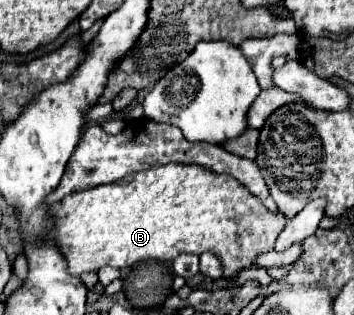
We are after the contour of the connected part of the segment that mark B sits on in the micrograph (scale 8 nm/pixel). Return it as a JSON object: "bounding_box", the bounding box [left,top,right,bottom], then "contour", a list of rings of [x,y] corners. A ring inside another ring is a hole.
{"bounding_box":[51,163,289,281],"contour":[[[167,163],[167,165],[157,165],[157,167],[151,167],[147,171],[137,171],[137,173],[131,173],[111,185],[97,185],[93,189],[85,189],[85,191],[79,191],[79,193],[73,193],[73,195],[67,195],[63,201],[55,203],[53,205],[53,215],[55,215],[55,231],[51,235],[51,239],[57,241],[57,245],[61,247],[67,263],[69,263],[69,273],[73,275],[81,275],[85,271],[97,271],[105,265],[111,265],[111,267],[127,267],[127,265],[135,265],[135,263],[141,263],[141,261],[147,261],[147,259],[157,259],[157,261],[173,261],[179,253],[195,253],[195,255],[201,255],[201,253],[213,253],[219,257],[219,261],[223,263],[223,273],[225,273],[225,279],[231,281],[243,267],[249,267],[257,255],[261,251],[267,251],[267,249],[273,249],[275,245],[275,239],[279,235],[279,231],[287,225],[289,217],[283,215],[281,211],[271,211],[267,209],[265,205],[261,205],[261,201],[235,179],[227,173],[213,173],[209,167],[199,167],[199,165],[183,165],[183,163]]]}

